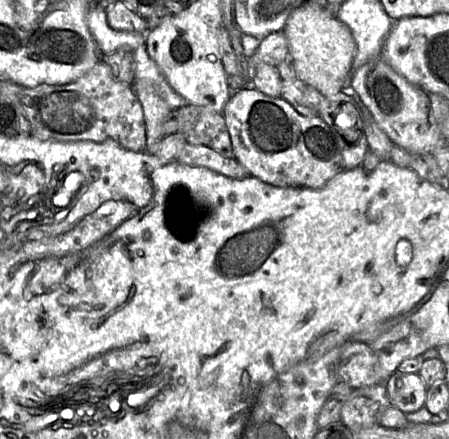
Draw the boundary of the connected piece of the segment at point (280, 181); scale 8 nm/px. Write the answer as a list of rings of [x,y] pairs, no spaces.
[[[247,86],[239,91],[235,91],[232,93],[223,109],[222,115],[224,117],[231,138],[234,158],[247,169],[250,176],[258,178],[267,184],[277,187],[306,187],[311,189],[319,189],[339,172],[345,170],[342,167],[342,156],[336,137],[330,127],[319,116],[305,116],[300,114],[293,108],[293,106],[291,106],[286,100],[281,97],[266,96],[255,88]]]

